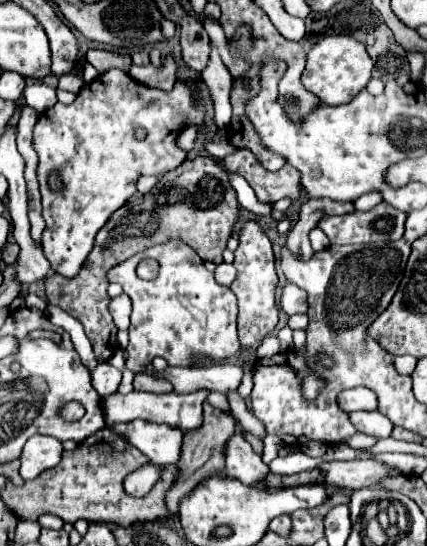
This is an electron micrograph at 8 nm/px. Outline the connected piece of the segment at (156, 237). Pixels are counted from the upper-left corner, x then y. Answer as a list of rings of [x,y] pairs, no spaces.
[[[239,150],[231,158],[223,160],[217,160],[213,156],[197,156],[193,160],[185,160],[179,168],[161,176],[161,180],[149,194],[133,196],[111,216],[111,220],[107,220],[107,226],[99,230],[95,246],[75,278],[63,278],[59,274],[53,274],[45,280],[49,304],[67,310],[83,324],[99,362],[107,362],[119,348],[117,326],[113,324],[113,318],[107,310],[107,270],[143,252],[145,248],[169,242],[173,238],[189,244],[201,256],[201,260],[221,264],[233,224],[239,218],[239,202],[233,186],[229,184],[229,174],[241,174],[257,194],[259,202],[273,204],[285,196],[297,200],[301,194],[301,178],[293,166],[285,164],[281,170],[269,172],[249,150]]]

